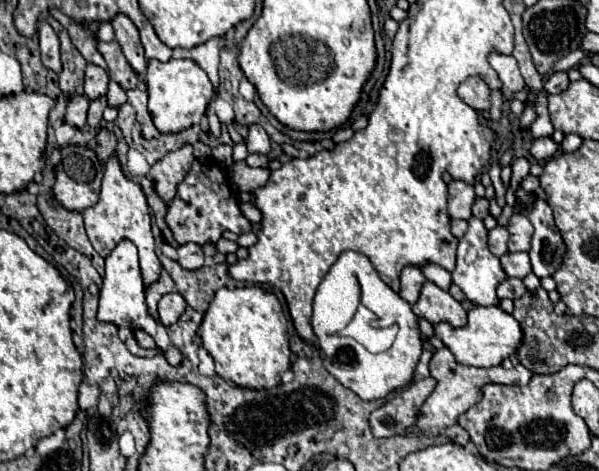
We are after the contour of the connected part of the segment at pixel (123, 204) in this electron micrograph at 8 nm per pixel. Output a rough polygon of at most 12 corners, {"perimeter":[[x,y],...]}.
{"perimeter":[[106,162],[100,200],[82,212],[108,256],[136,244],[146,286],[158,280],[150,206],[142,186]]}

